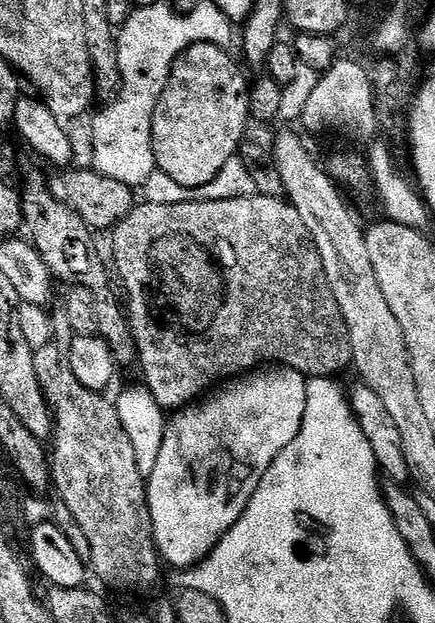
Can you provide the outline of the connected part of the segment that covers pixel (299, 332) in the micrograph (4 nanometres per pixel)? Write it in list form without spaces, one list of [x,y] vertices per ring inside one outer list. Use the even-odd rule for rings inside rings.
[[[256,192],[249,194],[245,197],[207,200],[201,202],[201,218],[205,218],[205,236],[215,236],[215,238],[223,238],[223,240],[231,240],[239,260],[235,260],[231,266],[235,266],[231,270],[231,278],[229,278],[229,286],[221,290],[213,290],[213,292],[205,292],[205,306],[207,310],[215,310],[215,316],[227,316],[229,320],[241,320],[241,324],[227,324],[227,326],[219,326],[215,322],[205,322],[205,338],[185,338],[185,342],[181,342],[181,334],[169,334],[169,338],[165,338],[165,334],[157,334],[157,330],[153,330],[155,325],[151,316],[145,314],[145,306],[141,306],[141,302],[145,302],[145,298],[141,298],[144,290],[137,290],[137,302],[127,302],[127,314],[131,319],[133,344],[135,347],[136,357],[141,360],[141,370],[145,373],[143,379],[144,385],[155,396],[155,400],[166,411],[176,412],[200,399],[210,388],[216,387],[222,380],[232,379],[234,376],[240,375],[242,372],[252,372],[258,368],[264,367],[266,364],[276,364],[277,366],[287,366],[291,370],[297,370],[299,373],[304,374],[306,379],[311,378],[333,378],[341,374],[346,369],[347,371],[353,364],[353,353],[351,352],[351,340],[347,332],[347,326],[343,320],[343,316],[339,312],[339,306],[333,295],[333,289],[329,286],[329,281],[325,275],[325,265],[321,259],[321,253],[317,251],[317,244],[313,240],[312,234],[309,229],[303,224],[303,216],[299,216],[299,212],[295,210],[292,204],[284,197],[272,198],[269,194],[262,194]],[[281,234],[283,236],[291,236],[291,252],[281,252]]]

